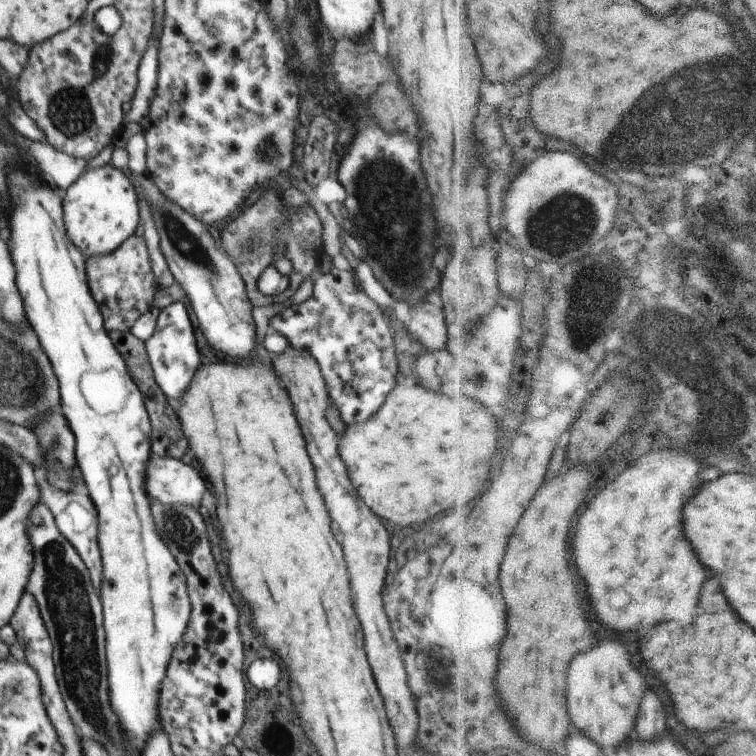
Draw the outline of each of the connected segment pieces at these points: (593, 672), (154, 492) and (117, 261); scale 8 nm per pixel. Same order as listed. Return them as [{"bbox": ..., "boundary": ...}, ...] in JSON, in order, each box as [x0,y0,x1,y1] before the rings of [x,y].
[{"bbox":[570,640,646,754],"boundary":[[[604,640],[598,648],[584,652],[574,662],[574,670],[570,670],[570,712],[576,720],[574,726],[594,738],[607,754],[612,754],[634,732],[646,692],[646,676],[634,664],[630,648],[620,640]]]},{"bbox":[146,458,206,508],"boundary":[[[176,458],[150,460],[146,470],[146,490],[162,504],[184,504],[198,508],[206,482],[198,470]]]},{"bbox":[85,235,157,333],"boundary":[[[132,235],[112,254],[85,257],[86,276],[91,295],[109,332],[127,333],[132,325],[152,307],[157,293],[150,254],[144,237]]]}]

